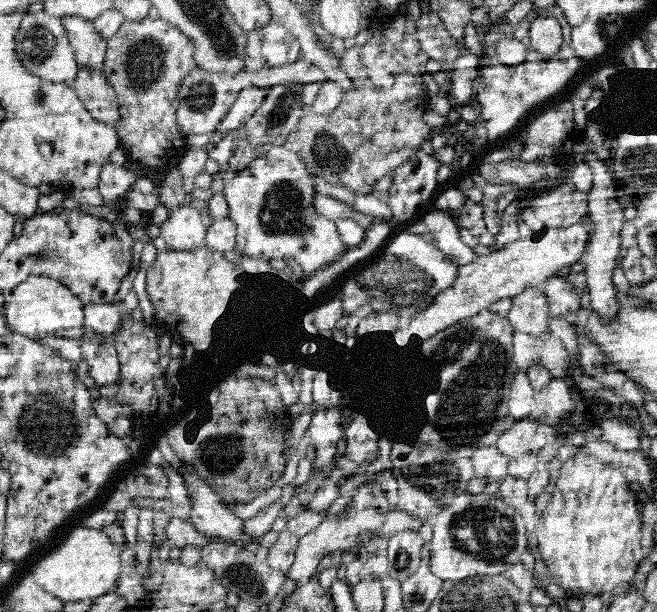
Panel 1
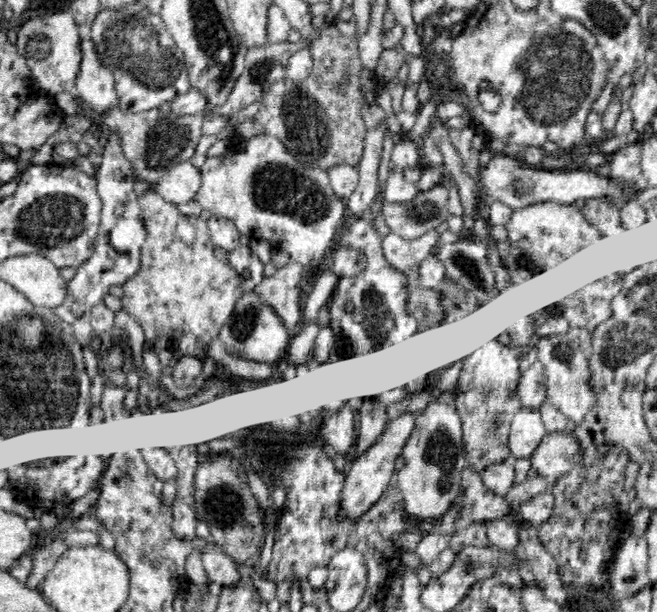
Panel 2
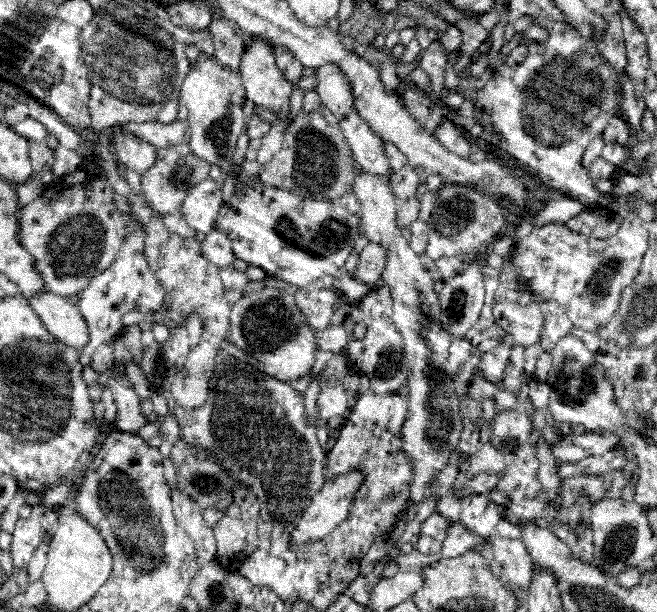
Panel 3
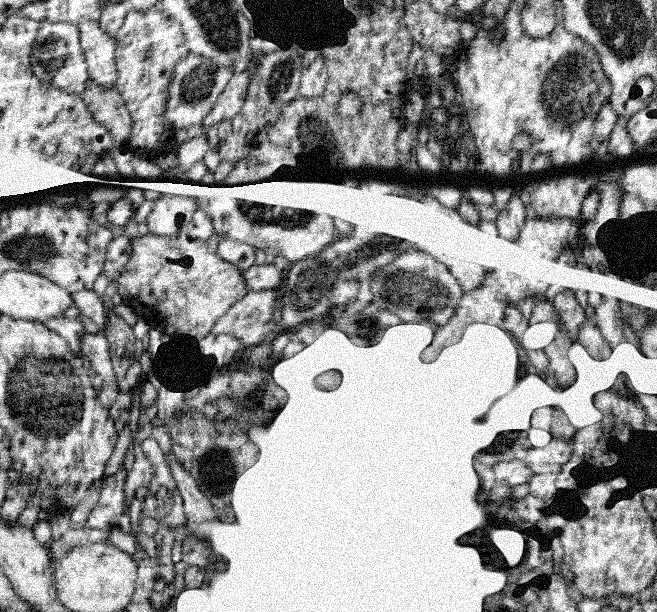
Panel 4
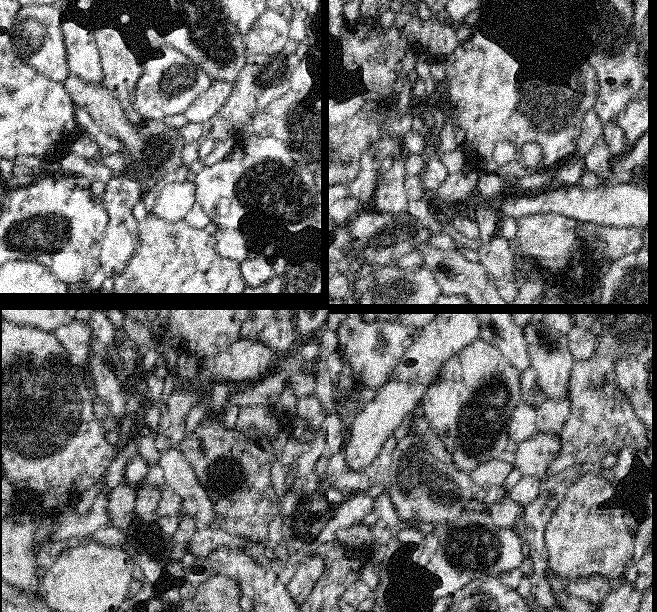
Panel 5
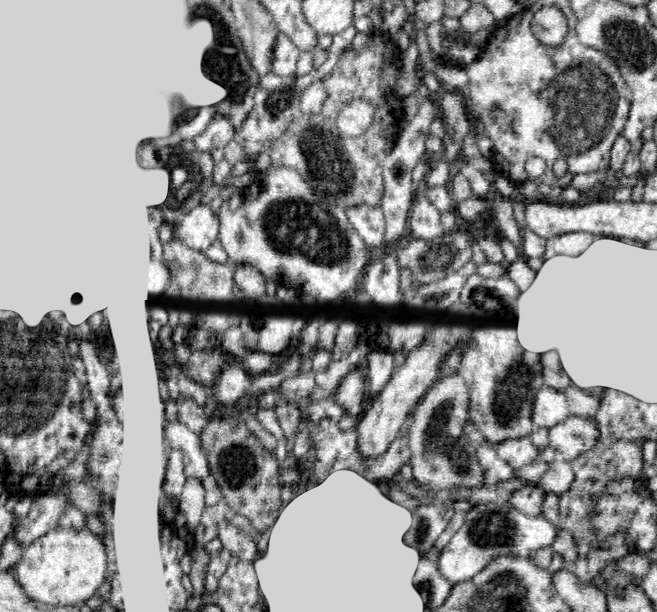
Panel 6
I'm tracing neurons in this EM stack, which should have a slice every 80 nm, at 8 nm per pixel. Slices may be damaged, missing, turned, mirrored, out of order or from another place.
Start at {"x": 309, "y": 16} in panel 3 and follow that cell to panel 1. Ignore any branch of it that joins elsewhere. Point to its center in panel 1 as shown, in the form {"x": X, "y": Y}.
{"x": 339, "y": 12}

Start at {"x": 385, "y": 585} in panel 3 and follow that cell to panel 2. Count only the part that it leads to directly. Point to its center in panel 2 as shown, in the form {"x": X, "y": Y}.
{"x": 443, "y": 595}

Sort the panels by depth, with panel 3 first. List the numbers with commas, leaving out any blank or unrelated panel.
3, 2, 6, 5, 4, 1

